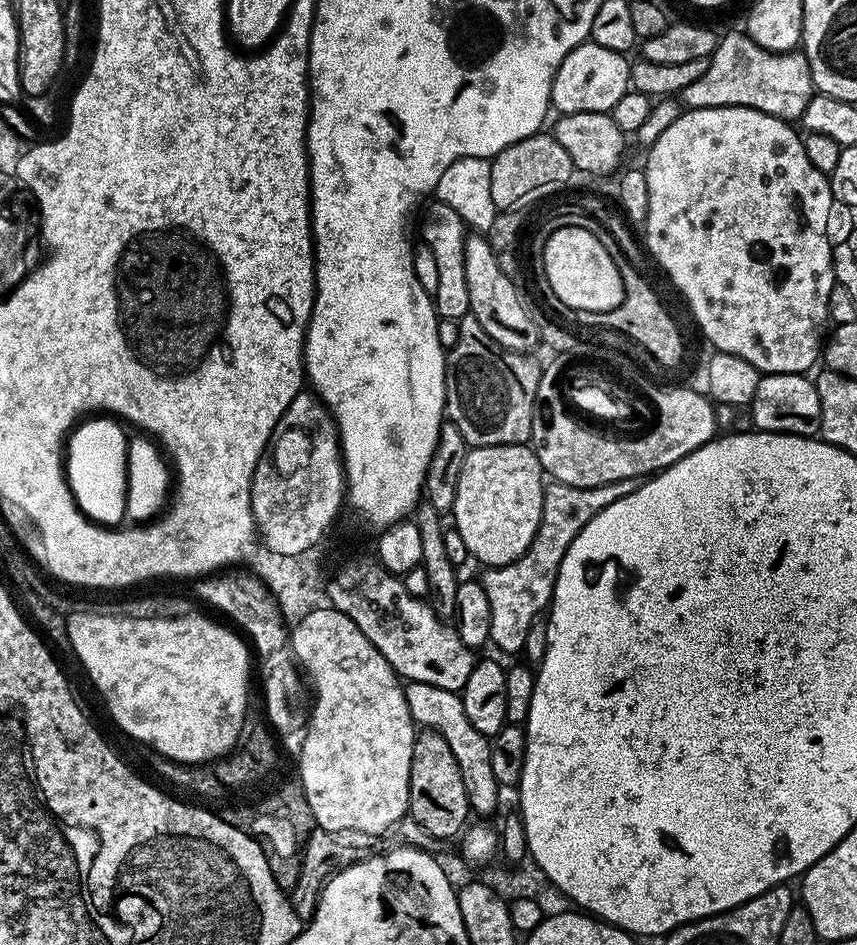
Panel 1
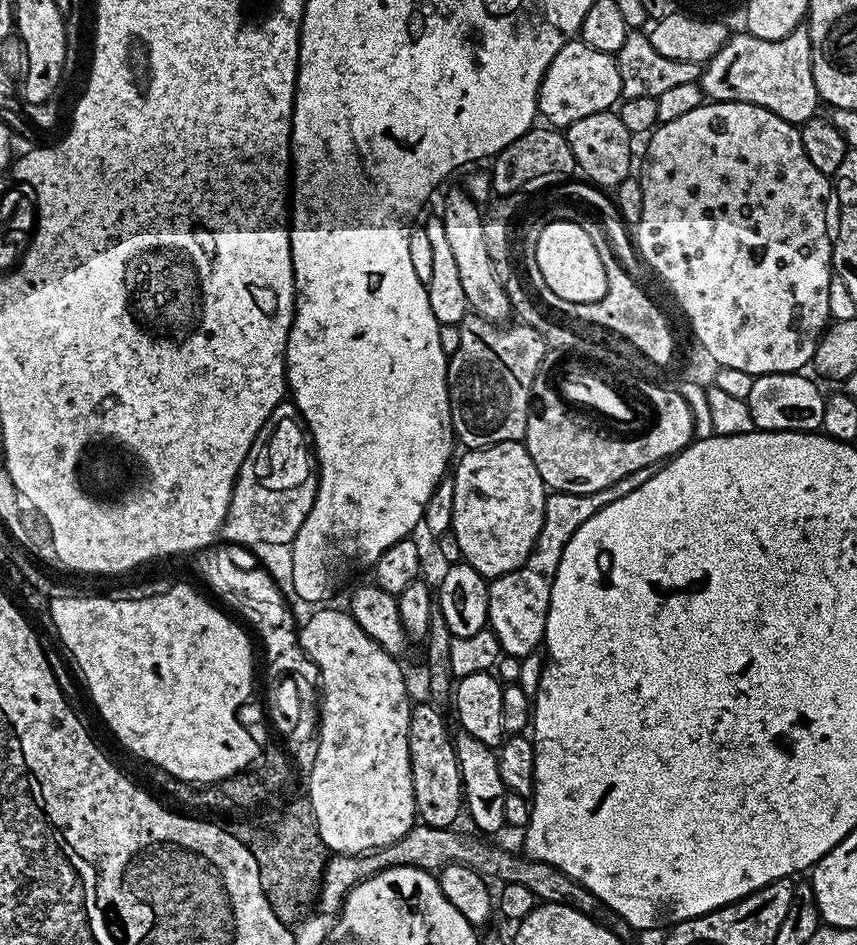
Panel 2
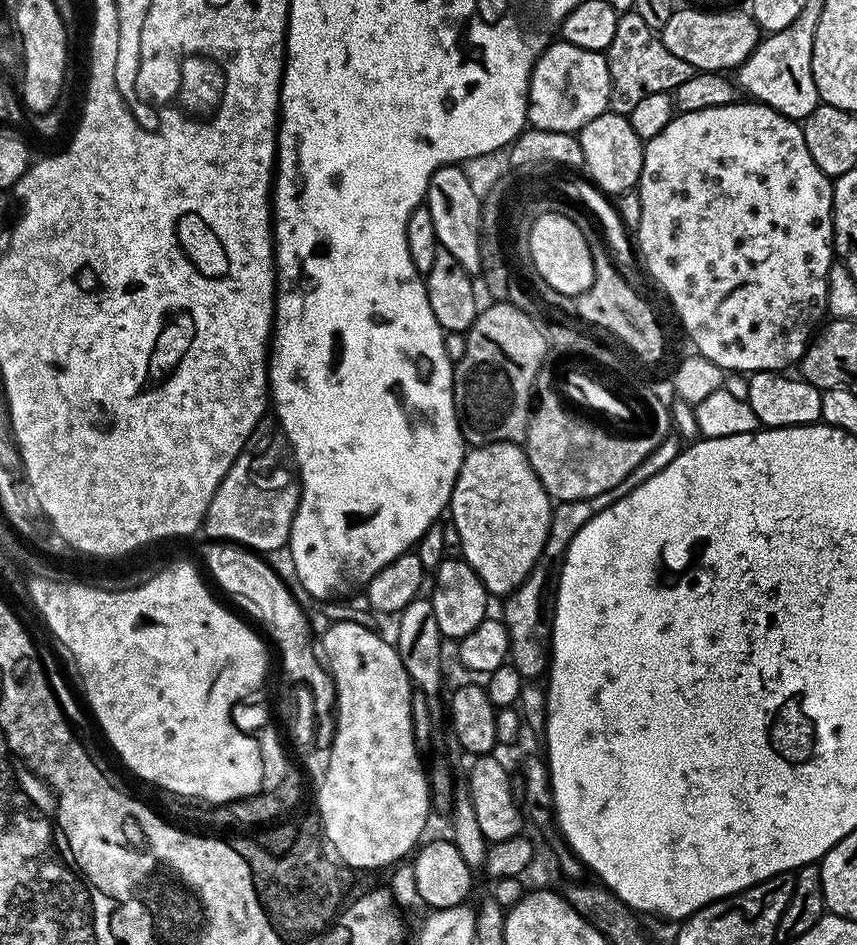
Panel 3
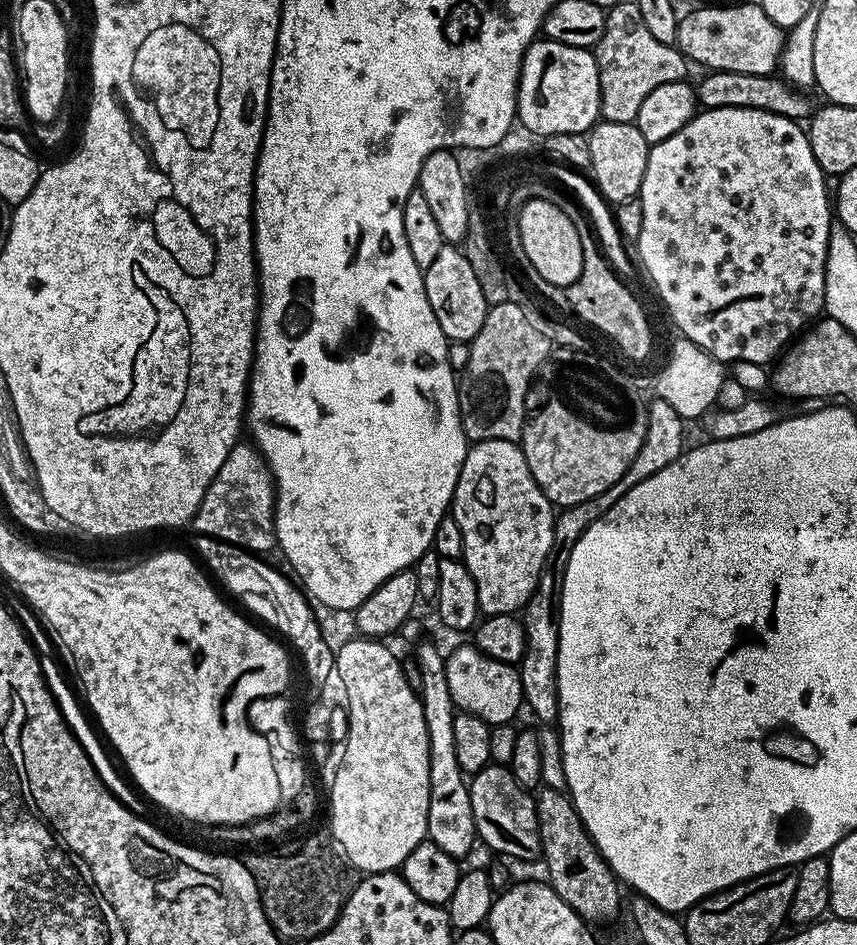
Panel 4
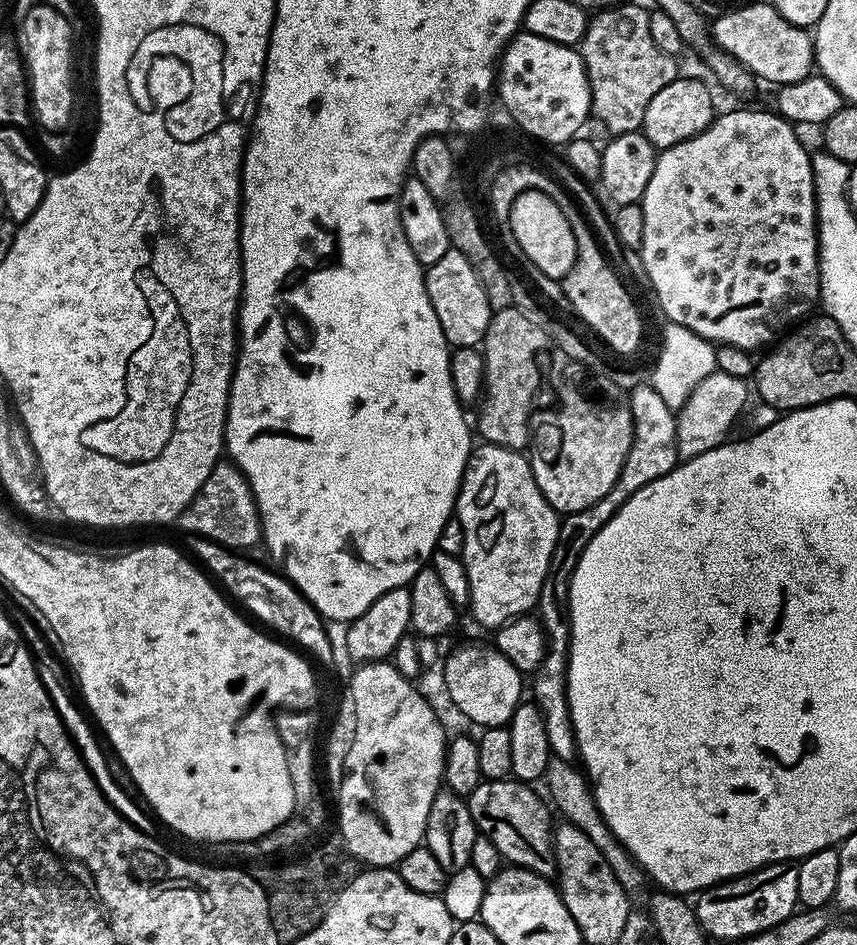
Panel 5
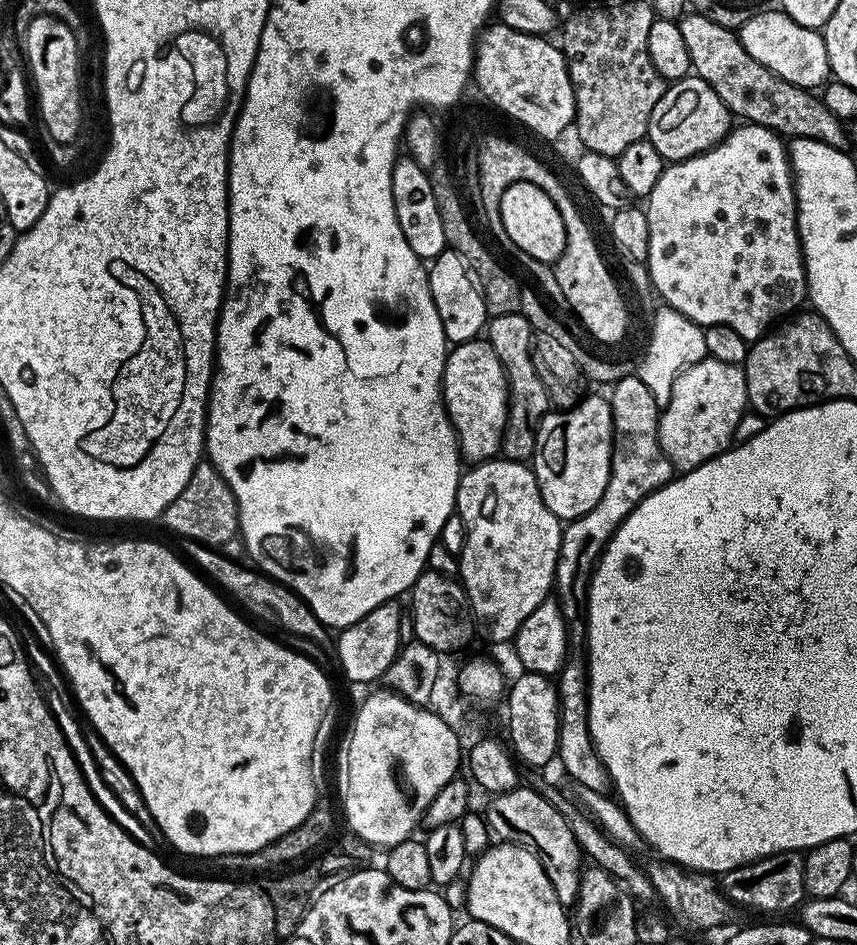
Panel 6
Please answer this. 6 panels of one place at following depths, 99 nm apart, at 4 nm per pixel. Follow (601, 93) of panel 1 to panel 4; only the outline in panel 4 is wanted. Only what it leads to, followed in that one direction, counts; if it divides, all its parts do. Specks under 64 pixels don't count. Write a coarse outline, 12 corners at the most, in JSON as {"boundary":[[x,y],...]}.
{"boundary":[[537,38],[516,87],[518,123],[544,137],[601,119],[589,49]]}

